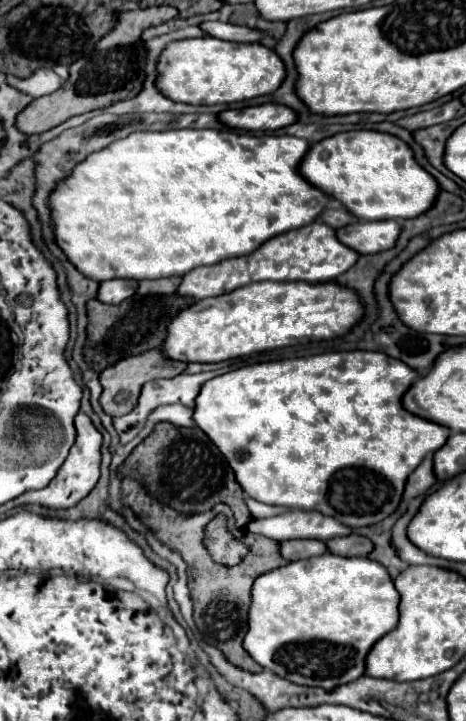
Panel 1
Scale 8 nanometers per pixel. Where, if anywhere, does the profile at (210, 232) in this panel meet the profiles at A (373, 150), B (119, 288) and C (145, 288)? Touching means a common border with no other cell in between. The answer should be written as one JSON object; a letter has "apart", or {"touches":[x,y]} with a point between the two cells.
{"A":{"touches":[307,179]},"B":{"touches":[121,278]},"C":{"touches":[160,277]}}

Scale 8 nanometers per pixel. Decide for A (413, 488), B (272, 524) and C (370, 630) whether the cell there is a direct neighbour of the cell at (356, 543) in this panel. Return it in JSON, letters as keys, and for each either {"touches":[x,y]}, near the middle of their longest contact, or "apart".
{"A":"apart","B":{"touches":[339,536]},"C":{"touches":[347,556]}}

